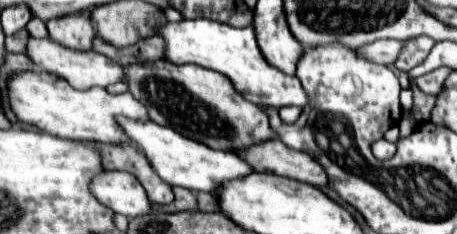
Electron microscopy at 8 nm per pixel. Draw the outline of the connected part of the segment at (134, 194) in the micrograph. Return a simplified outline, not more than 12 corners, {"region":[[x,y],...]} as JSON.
{"region":[[104,170],[92,194],[116,214],[152,212],[144,186],[128,172]]}

